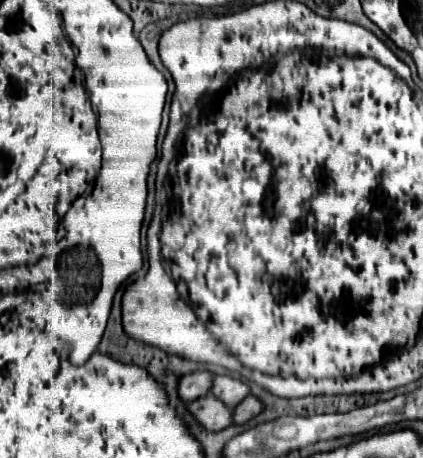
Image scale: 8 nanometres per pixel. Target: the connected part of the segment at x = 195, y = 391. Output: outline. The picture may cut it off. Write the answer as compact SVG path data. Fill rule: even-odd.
M194 371L190 375L184 375L178 387L180 397L184 401L194 401L198 397L204 397L212 387L212 379L214 379L214 373L210 371Z

